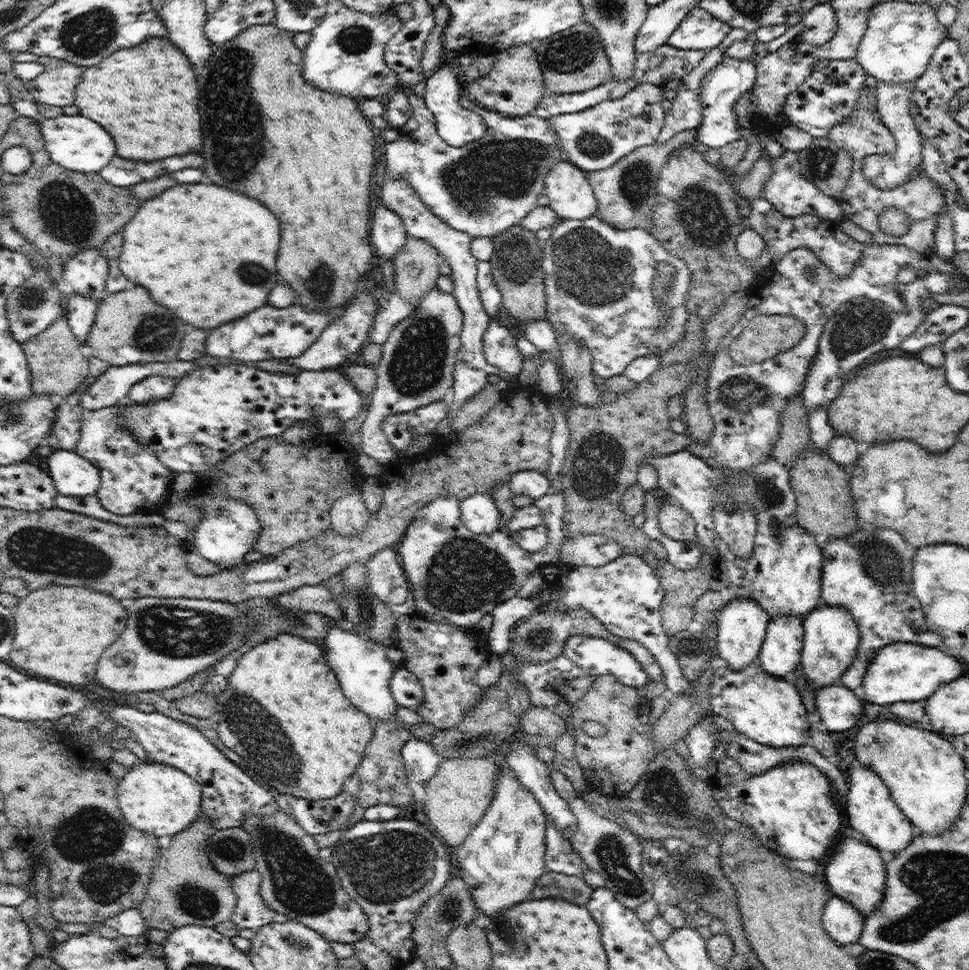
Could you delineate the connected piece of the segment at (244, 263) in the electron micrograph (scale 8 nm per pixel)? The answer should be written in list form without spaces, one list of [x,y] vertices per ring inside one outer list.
[[[178,184],[146,200],[124,229],[120,270],[128,280],[148,288],[150,296],[178,318],[198,328],[216,328],[265,306],[270,290],[278,284],[276,258],[280,224],[258,200],[216,184]]]

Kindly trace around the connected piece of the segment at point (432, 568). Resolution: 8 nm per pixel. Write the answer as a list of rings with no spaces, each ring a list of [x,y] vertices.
[[[548,493],[536,499],[536,504],[547,515],[547,529],[549,530],[549,543],[537,553],[524,550],[511,535],[504,534],[500,530],[492,534],[474,534],[461,521],[459,504],[455,496],[441,494],[430,504],[421,508],[407,526],[407,531],[396,545],[396,549],[401,557],[405,577],[411,584],[417,611],[429,612],[440,618],[444,617],[460,627],[468,628],[475,626],[484,615],[491,613],[495,606],[518,594],[525,580],[528,579],[528,575],[536,573],[540,566],[559,561],[559,554],[566,537],[563,531],[565,498],[563,493]]]

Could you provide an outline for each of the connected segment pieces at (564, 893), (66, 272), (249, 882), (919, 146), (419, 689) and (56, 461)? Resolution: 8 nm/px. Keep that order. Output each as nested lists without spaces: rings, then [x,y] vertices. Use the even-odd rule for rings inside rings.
[[[546,870],[536,881],[536,886],[532,889],[532,898],[562,898],[572,904],[584,906],[590,900],[593,887],[591,887],[583,876],[566,875],[560,872]]]
[[[85,248],[64,264],[62,280],[71,284],[74,293],[102,301],[107,296],[108,273],[104,248]]]
[[[256,870],[244,872],[232,879],[233,891],[238,898],[231,922],[242,928],[259,929],[273,923],[286,923],[289,919],[272,911],[265,903],[261,889],[261,874]]]
[[[879,82],[877,95],[877,111],[879,112],[884,126],[892,133],[896,141],[896,150],[889,153],[869,154],[863,160],[863,174],[878,188],[896,188],[909,181],[911,176],[921,172],[923,168],[923,140],[921,132],[913,123],[909,104],[916,92],[916,82],[903,82],[903,84],[892,84],[892,82]]]
[[[402,665],[395,669],[390,686],[394,700],[400,706],[416,710],[424,700],[423,684]]]
[[[55,450],[49,455],[47,463],[49,475],[60,494],[79,498],[95,495],[100,488],[98,467],[75,450]]]

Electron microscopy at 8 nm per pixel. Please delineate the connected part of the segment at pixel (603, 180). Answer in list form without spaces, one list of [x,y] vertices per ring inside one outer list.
[[[697,129],[682,130],[665,143],[638,147],[630,154],[619,158],[611,167],[589,172],[589,183],[598,203],[596,215],[620,230],[643,228],[651,232],[660,171],[668,162],[673,150],[682,146],[693,146],[696,138]]]

